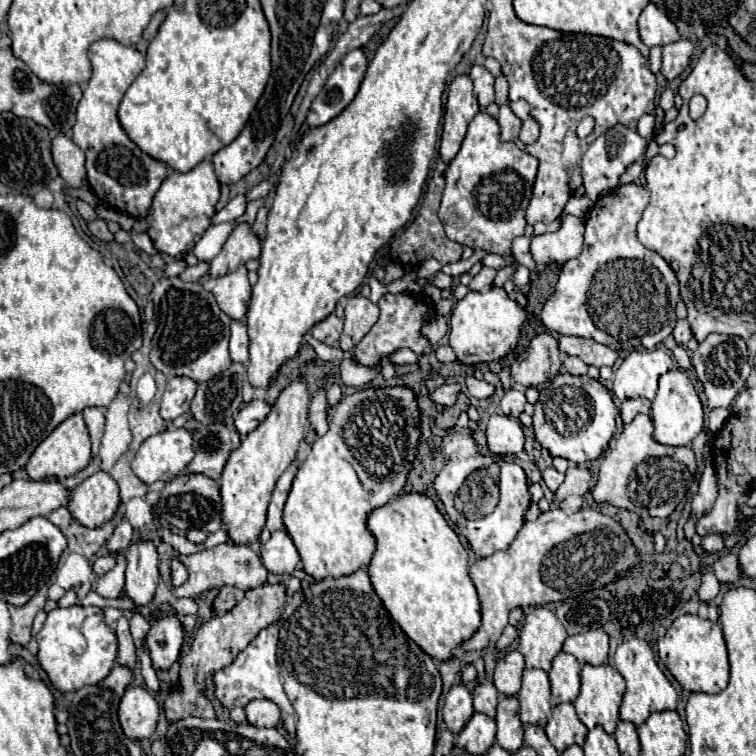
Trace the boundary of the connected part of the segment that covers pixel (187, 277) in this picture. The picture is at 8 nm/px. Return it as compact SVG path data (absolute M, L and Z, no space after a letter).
M199 261L197 265L193 265L193 267L187 267L181 275L179 275L179 279L181 281L189 281L189 283L195 283L195 281L199 281L205 273L207 273L207 269L209 269L209 263L205 263L205 261Z

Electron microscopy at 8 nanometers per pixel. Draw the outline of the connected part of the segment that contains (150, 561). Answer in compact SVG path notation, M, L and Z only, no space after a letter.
M137 541L129 545L125 555L127 555L125 593L137 605L149 605L159 585L157 547L153 541Z

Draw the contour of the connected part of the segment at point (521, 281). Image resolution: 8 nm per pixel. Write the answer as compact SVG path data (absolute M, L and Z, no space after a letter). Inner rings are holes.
M519 265L512 280L515 286L518 286L518 288L522 289L523 286L526 286L530 283L530 270L523 265Z

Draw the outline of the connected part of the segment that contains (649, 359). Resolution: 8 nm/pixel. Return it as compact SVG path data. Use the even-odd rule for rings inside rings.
M635 349L613 373L613 393L621 401L637 397L645 397L651 401L657 393L657 379L671 367L673 359L661 349Z

